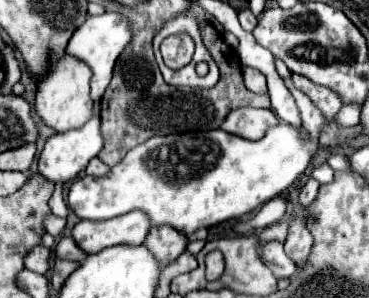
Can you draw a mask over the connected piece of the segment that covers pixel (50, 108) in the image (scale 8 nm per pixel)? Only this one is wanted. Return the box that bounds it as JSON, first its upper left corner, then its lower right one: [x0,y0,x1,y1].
[36,54,94,132]

